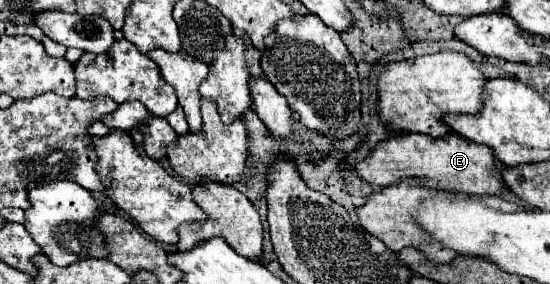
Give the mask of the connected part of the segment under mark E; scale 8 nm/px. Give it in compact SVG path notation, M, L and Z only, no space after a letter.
M454 132L440 138L430 138L424 134L400 134L382 140L368 158L354 166L356 174L374 186L388 186L398 182L398 178L424 180L428 188L462 192L470 196L500 196L504 184L496 174L496 160L488 146L470 142Z

